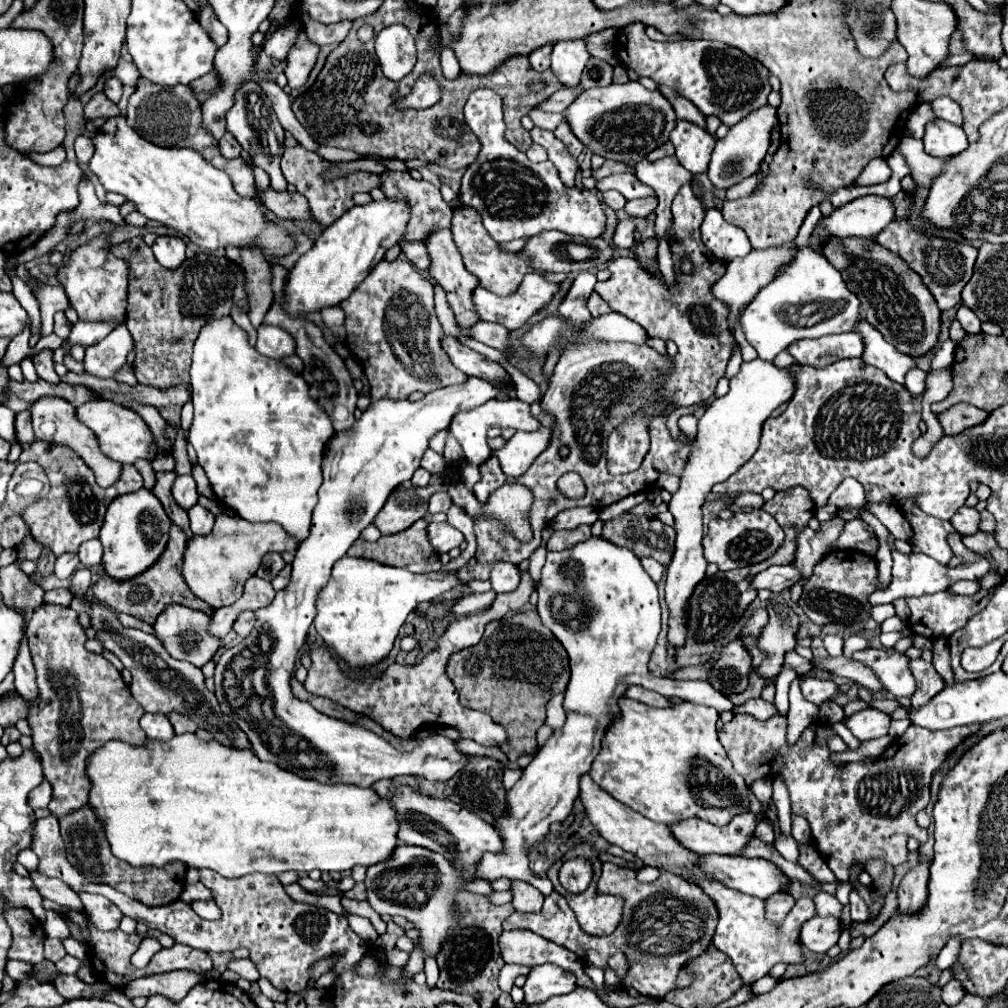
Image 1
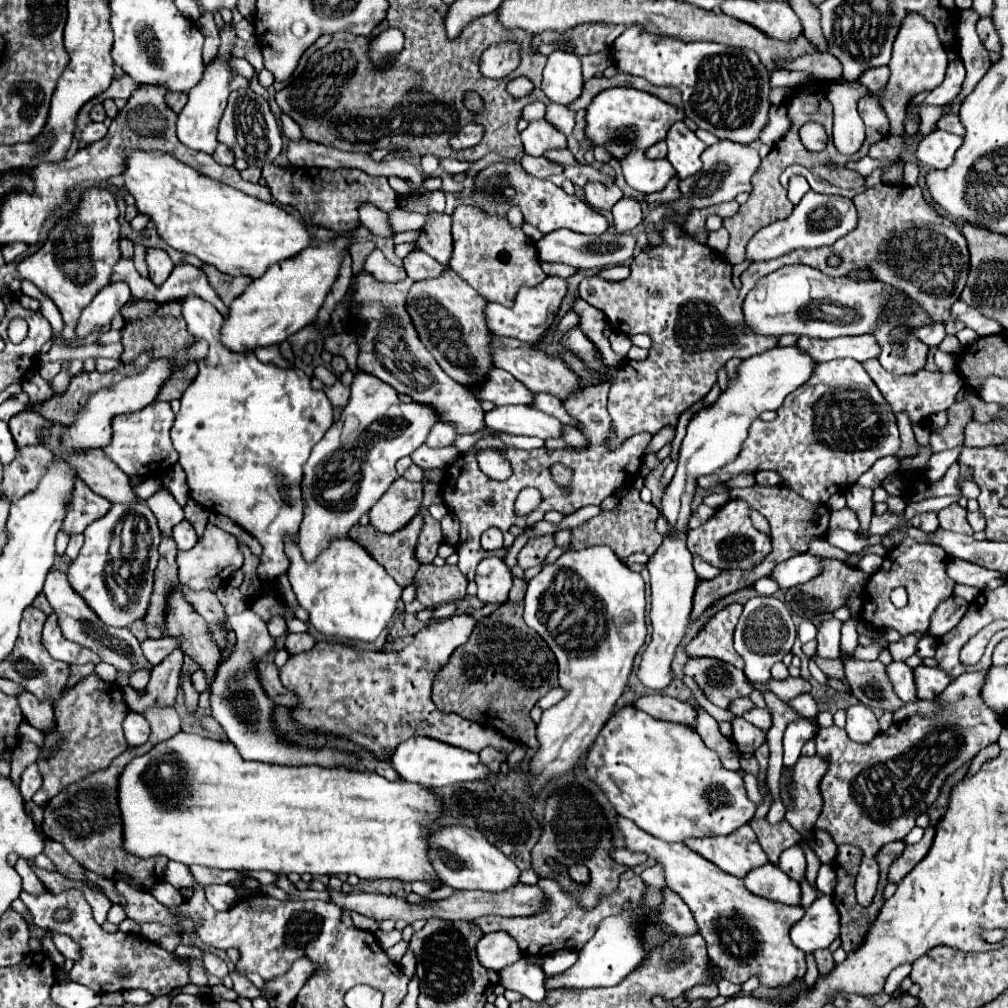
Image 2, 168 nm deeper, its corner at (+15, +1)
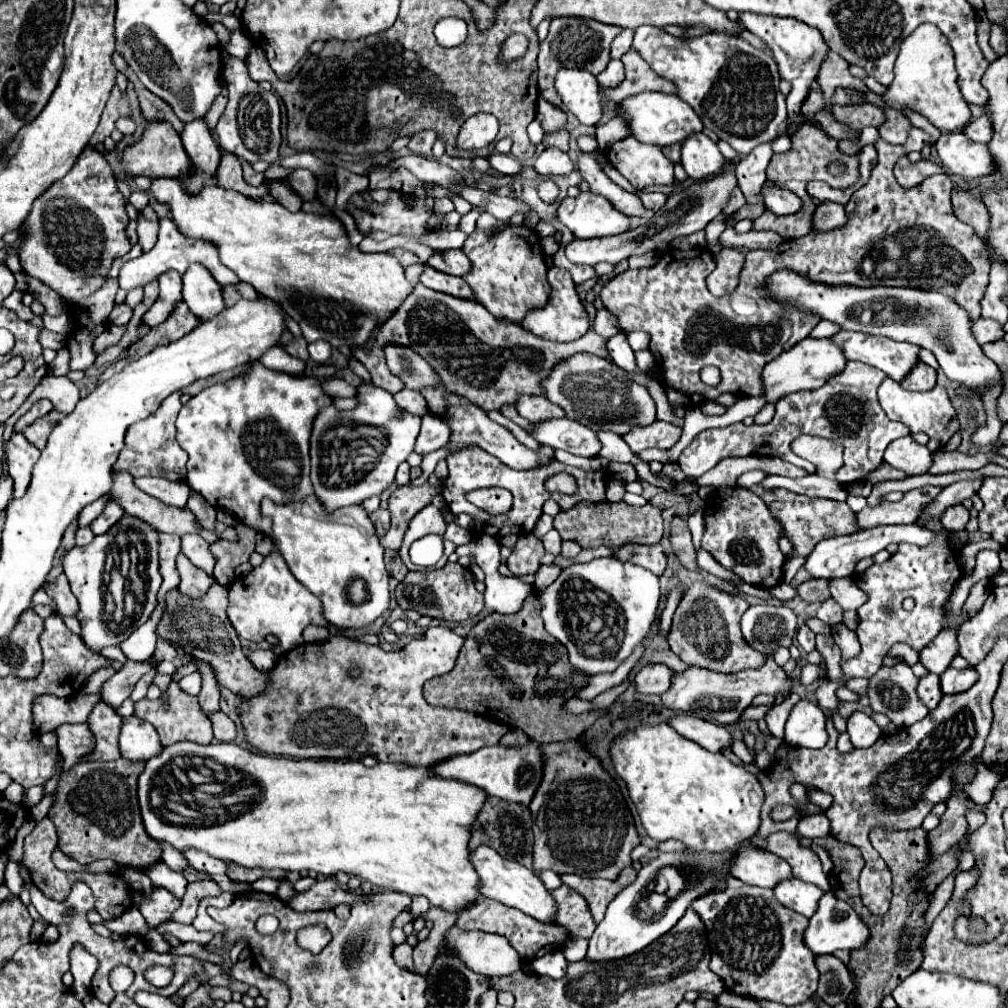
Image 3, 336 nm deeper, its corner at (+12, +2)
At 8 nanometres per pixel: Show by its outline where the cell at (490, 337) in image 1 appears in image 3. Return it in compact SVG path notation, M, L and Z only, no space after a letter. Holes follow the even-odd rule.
M576 353L574 357L568 357L568 361L562 361L552 369L548 379L544 381L546 399L560 405L568 419L574 419L592 431L614 431L616 435L624 437L636 427L646 427L656 421L656 403L650 397L648 389L640 383L636 383L628 371L620 369L614 361L588 355L588 353Z

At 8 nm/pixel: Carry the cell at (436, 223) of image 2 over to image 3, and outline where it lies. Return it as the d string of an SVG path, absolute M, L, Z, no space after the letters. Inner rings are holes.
M444 251L444 253L436 253L430 261L430 267L434 267L436 271L448 273L448 275L456 275L456 277L464 277L466 273L470 273L472 263L470 259L462 253L462 251Z

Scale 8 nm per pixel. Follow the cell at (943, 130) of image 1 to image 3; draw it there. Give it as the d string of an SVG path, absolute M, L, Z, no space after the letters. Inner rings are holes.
M964 133L942 135L936 143L938 157L952 175L962 179L982 179L996 173L996 161L986 145L968 139Z

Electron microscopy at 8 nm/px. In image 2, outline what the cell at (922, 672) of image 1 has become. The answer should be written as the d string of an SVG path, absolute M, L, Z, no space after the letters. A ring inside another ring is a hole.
M927 666L913 668L913 678L915 678L917 698L933 698L935 694L941 694L951 684L949 676L943 670L927 668Z

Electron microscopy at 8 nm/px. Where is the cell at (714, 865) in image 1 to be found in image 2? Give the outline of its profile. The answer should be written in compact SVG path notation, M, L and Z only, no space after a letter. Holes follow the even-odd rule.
M775 864L749 870L749 874L743 876L743 884L755 896L765 896L769 900L777 900L783 904L799 904L799 882L789 878Z

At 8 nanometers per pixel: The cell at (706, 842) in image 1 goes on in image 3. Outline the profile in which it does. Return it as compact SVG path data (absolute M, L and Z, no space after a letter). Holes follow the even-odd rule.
M744 841L744 847L738 851L736 861L732 861L732 875L748 885L774 889L780 881L792 879L790 865L776 857L774 853L764 853L756 849L750 841Z

